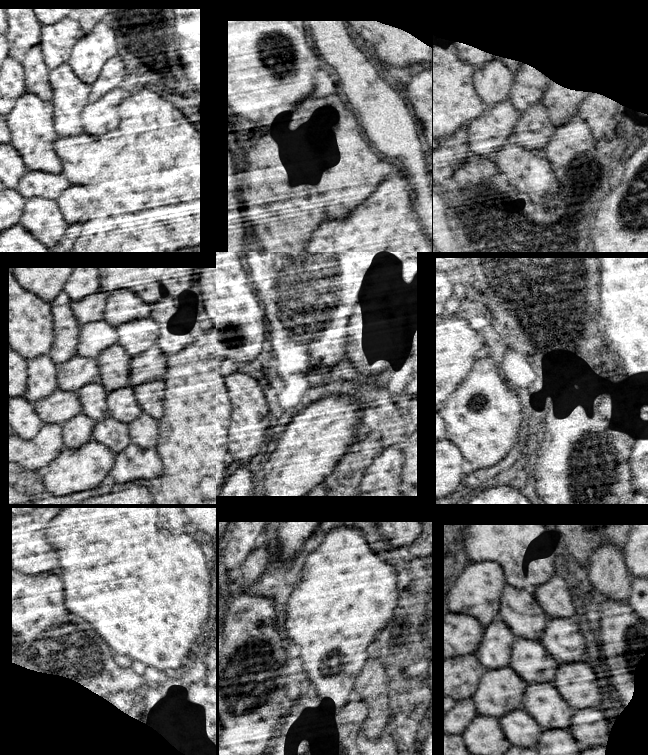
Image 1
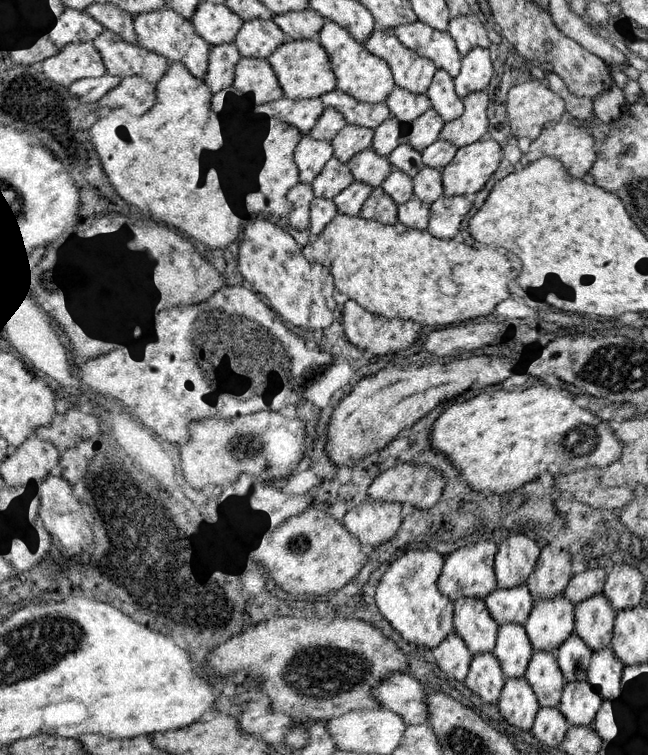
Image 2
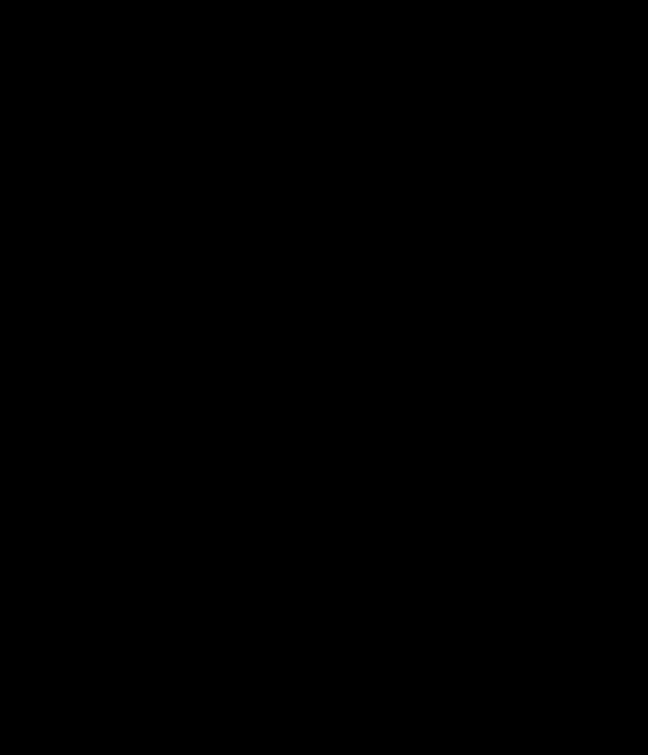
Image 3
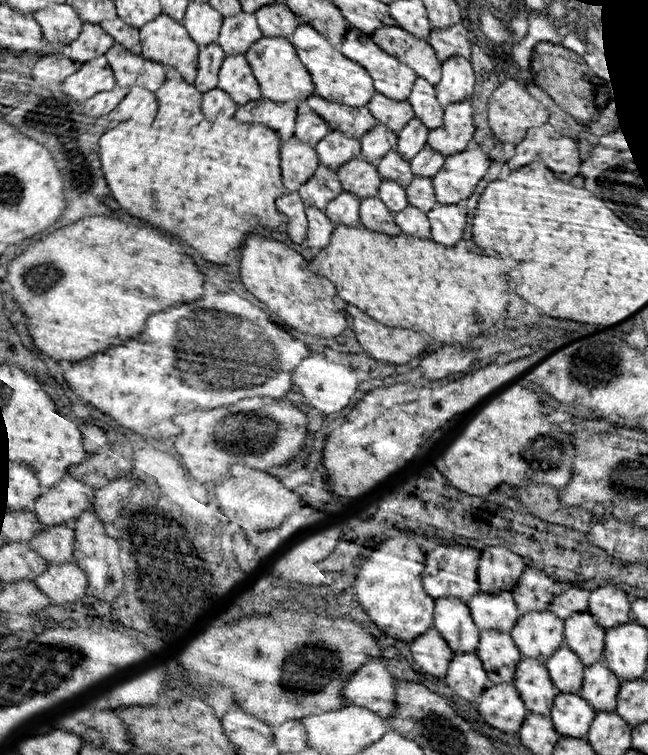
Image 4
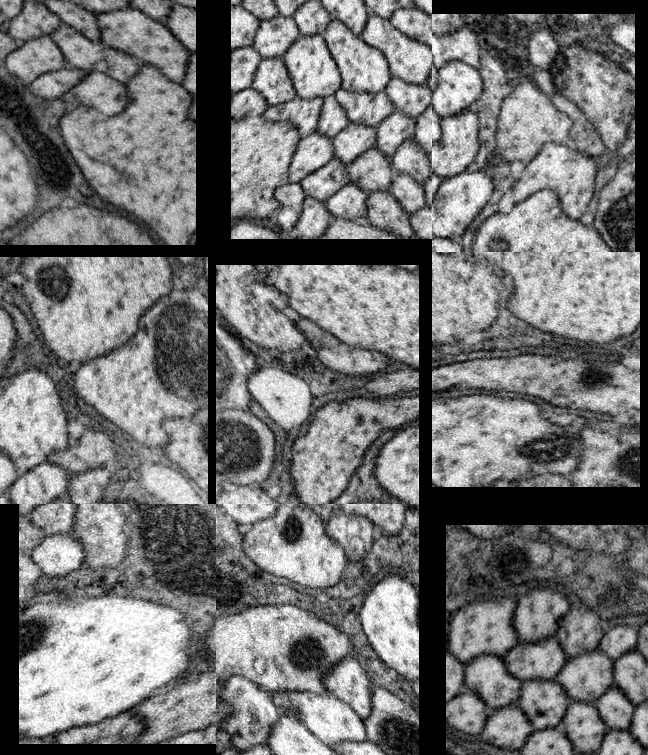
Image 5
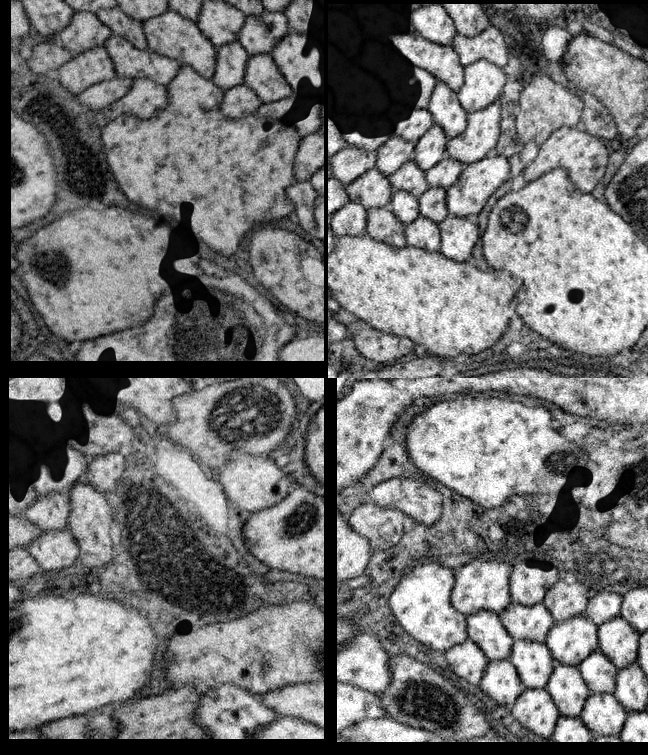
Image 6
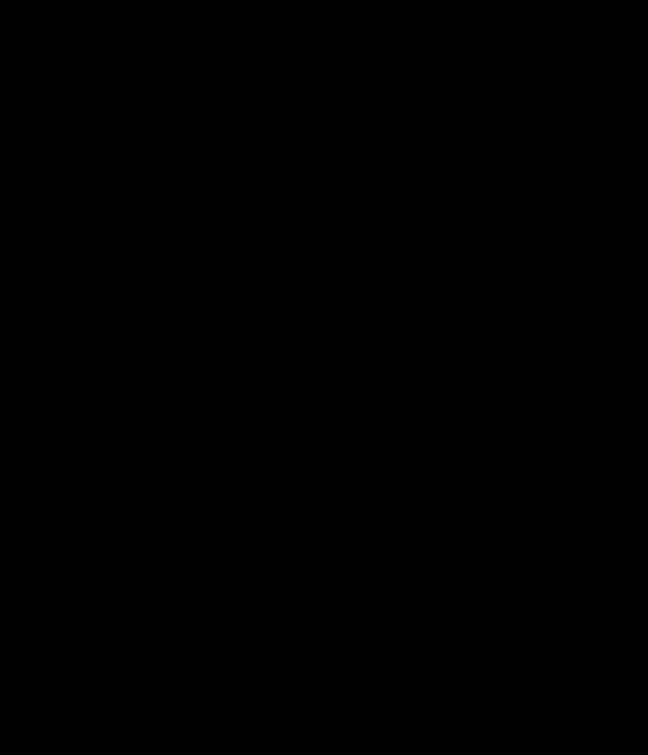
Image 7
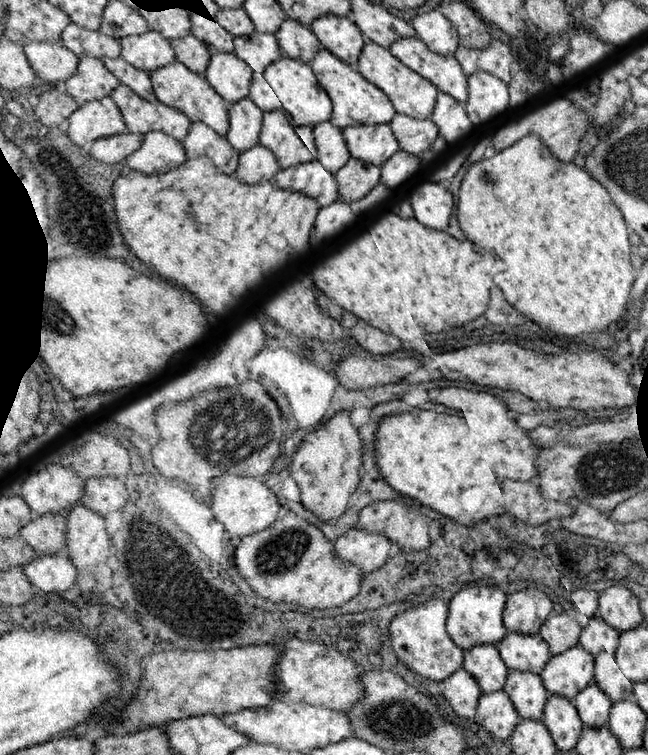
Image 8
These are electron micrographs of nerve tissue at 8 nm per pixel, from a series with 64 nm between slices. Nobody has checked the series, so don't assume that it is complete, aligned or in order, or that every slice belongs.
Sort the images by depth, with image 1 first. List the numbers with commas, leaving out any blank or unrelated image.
1, 2, 4, 5, 6, 8

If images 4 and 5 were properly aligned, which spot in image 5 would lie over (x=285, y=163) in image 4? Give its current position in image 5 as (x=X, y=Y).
(x=298, y=153)

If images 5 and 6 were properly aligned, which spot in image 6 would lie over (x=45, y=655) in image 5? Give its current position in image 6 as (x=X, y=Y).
(x=43, y=641)

